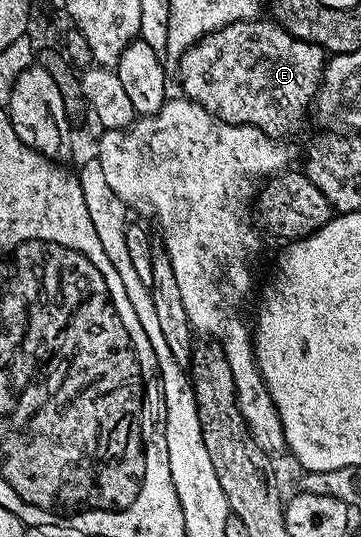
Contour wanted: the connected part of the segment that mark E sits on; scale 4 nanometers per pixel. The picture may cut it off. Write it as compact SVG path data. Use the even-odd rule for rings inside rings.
M255 16L249 20L233 22L227 26L221 26L219 30L213 30L210 34L206 34L199 42L194 43L183 52L182 57L177 59L178 74L182 77L181 93L189 98L191 102L200 104L207 110L209 114L214 115L219 122L231 122L237 126L255 126L260 128L264 133L269 134L272 138L281 139L282 134L286 134L289 130L294 130L302 122L302 117L306 114L306 109L311 109L314 101L314 95L318 92L318 83L322 81L322 71L326 69L328 55L321 46L317 46L315 42L305 42L296 36L292 36L273 20L265 22L262 16Z

